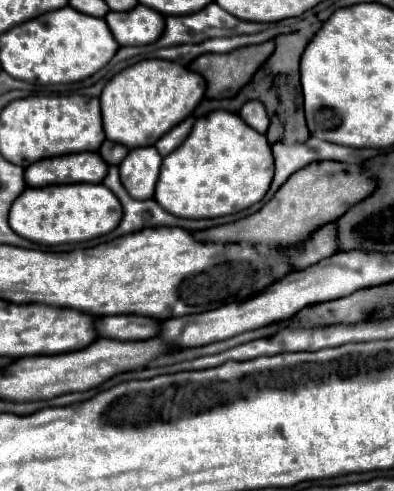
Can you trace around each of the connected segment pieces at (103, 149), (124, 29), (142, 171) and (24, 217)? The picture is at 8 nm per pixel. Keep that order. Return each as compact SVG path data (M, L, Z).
M104 141L102 145L100 145L100 157L108 163L108 165L118 165L120 163L120 159L124 159L124 155L128 153L128 151L124 151L124 147L116 147L116 143L108 143L108 141Z
M136 5L132 11L124 13L110 11L104 19L122 47L150 45L164 33L164 15L144 5Z
M156 147L130 151L120 163L120 181L134 199L152 199L162 157Z
M102 183L48 185L42 189L28 187L22 191L22 195L12 203L10 227L20 237L38 245L62 245L102 237L118 227L118 217L122 217L122 205Z

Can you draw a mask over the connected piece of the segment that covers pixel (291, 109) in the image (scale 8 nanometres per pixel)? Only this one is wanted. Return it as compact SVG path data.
M306 27L298 33L290 35L280 35L274 39L276 51L274 55L256 71L252 83L244 87L236 97L224 99L224 101L212 101L212 99L202 99L200 105L194 109L194 117L202 117L206 113L212 113L216 109L226 109L230 113L238 113L240 107L246 101L260 101L270 117L270 127L266 131L266 139L270 145L274 143L304 143L304 139L310 137L306 121L304 121L304 107L302 107L302 89L300 89L300 77L298 77L298 61L302 57L302 51L306 49L306 43L314 37L316 29Z

